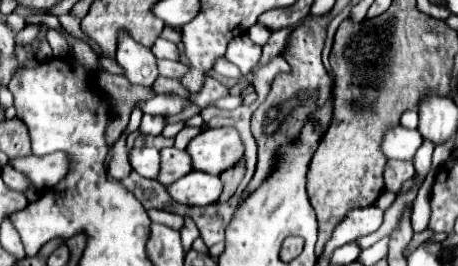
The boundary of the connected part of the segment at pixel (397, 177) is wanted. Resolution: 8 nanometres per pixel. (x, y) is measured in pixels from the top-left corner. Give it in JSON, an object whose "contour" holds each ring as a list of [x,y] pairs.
{"contour":[[[395,159],[387,161],[385,167],[385,187],[391,191],[399,191],[405,181],[409,181],[415,175],[413,161],[411,163],[399,163]]]}

